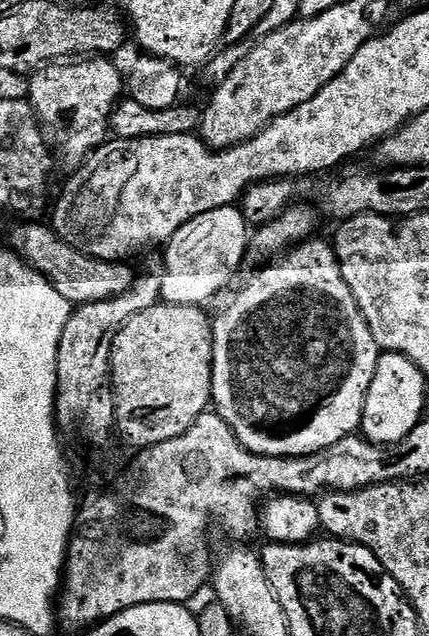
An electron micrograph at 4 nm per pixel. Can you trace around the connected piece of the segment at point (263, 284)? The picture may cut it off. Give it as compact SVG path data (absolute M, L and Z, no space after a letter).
M307 239L291 248L285 255L273 262L274 269L262 269L250 277L250 282L234 297L234 302L213 322L214 358L212 359L212 398L213 412L228 423L236 439L248 451L265 457L310 457L314 453L323 453L328 447L340 443L340 439L353 437L362 428L364 399L368 387L372 387L372 375L376 375L376 363L380 350L372 331L366 325L361 307L356 303L348 283L344 283L342 264L333 244L329 240L314 241Z

